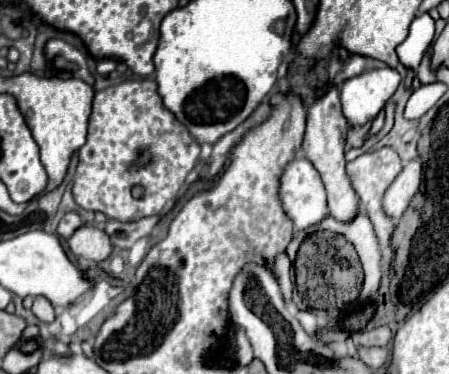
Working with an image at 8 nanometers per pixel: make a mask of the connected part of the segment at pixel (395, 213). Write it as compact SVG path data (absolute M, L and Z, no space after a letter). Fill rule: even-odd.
M409 161L383 195L383 211L387 213L387 217L397 221L405 213L419 185L421 185L421 163Z

